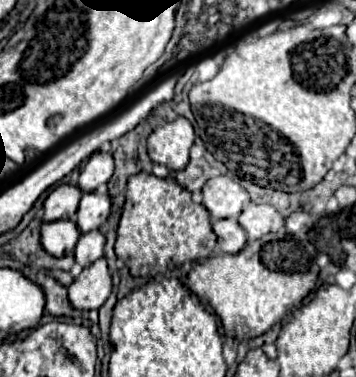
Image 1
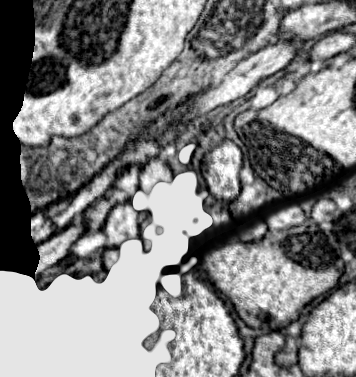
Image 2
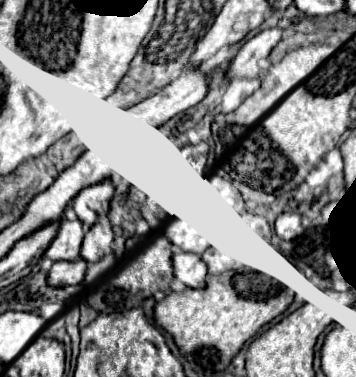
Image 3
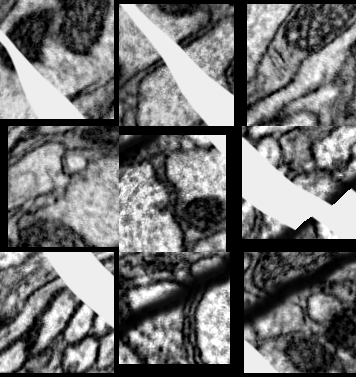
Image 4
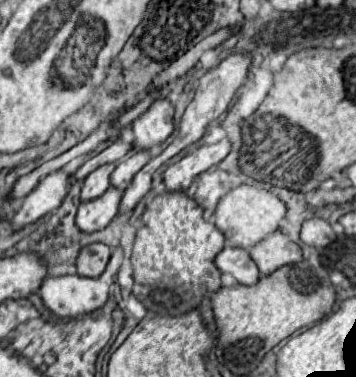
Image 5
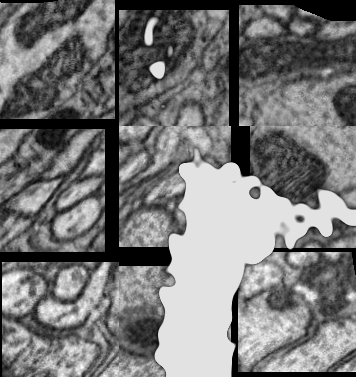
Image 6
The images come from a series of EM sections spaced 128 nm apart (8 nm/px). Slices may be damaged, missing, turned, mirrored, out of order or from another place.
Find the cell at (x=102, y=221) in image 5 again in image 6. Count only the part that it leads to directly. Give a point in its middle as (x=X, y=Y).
(x=78, y=220)

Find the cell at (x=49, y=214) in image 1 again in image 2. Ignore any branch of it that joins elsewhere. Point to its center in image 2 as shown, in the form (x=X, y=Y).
(x=123, y=230)

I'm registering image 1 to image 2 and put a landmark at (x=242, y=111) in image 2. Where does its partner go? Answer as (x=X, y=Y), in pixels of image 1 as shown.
(x=195, y=89)

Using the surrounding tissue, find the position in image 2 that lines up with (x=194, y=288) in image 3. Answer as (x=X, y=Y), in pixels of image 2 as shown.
(x=249, y=246)

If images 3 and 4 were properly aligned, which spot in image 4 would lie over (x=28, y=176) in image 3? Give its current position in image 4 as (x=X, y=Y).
(x=43, y=264)

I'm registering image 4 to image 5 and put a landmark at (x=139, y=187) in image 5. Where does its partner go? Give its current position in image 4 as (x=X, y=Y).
(x=288, y=162)

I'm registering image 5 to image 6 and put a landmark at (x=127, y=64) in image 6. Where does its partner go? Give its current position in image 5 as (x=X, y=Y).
(x=145, y=37)

